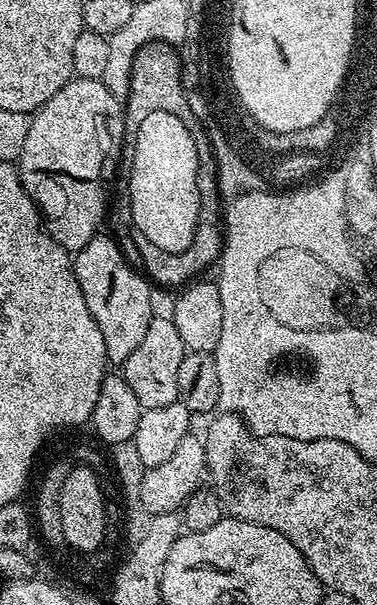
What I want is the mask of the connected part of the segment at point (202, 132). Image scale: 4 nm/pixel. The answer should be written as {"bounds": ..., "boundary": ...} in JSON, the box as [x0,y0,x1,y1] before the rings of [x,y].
{"bounds":[108,118,224,289],"boundary":[[[191,118],[188,126],[194,133],[194,144],[198,150],[198,165],[200,168],[200,208],[198,210],[198,228],[194,234],[192,245],[185,253],[173,255],[148,241],[140,229],[132,221],[132,205],[130,204],[130,178],[132,177],[133,146],[126,145],[116,168],[116,174],[112,180],[112,206],[108,211],[109,222],[114,222],[113,238],[118,240],[127,261],[141,269],[151,284],[159,283],[162,287],[174,287],[181,289],[191,281],[197,280],[198,275],[205,267],[212,268],[219,262],[224,246],[223,204],[218,193],[218,166],[212,149],[212,141],[208,137],[206,127],[198,118]]]}

